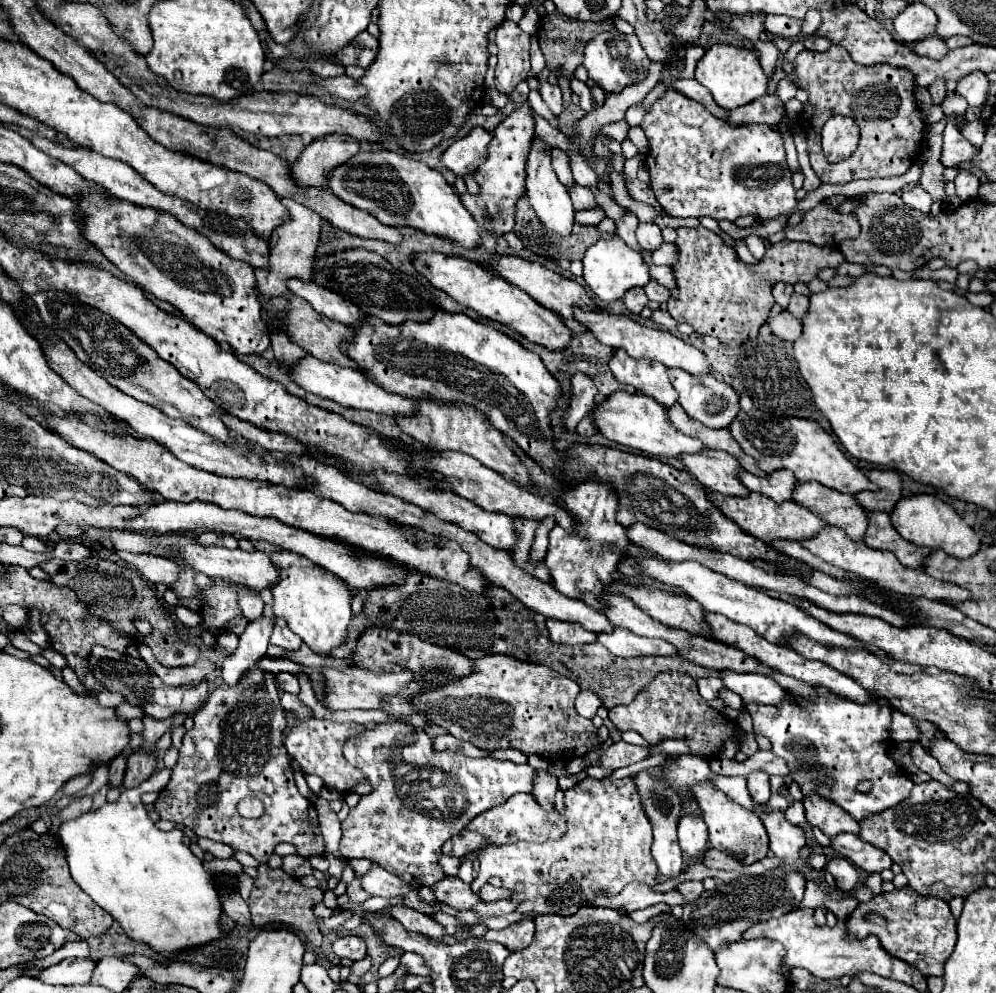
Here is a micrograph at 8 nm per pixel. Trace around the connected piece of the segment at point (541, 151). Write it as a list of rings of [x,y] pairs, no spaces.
[[[535,139],[529,151],[529,159],[527,159],[527,191],[529,191],[529,203],[535,209],[539,221],[545,225],[545,229],[559,233],[563,239],[567,239],[571,235],[571,227],[573,227],[573,205],[569,199],[567,189],[559,183],[553,167],[551,167],[551,155],[549,155],[551,147],[545,145],[543,141]]]

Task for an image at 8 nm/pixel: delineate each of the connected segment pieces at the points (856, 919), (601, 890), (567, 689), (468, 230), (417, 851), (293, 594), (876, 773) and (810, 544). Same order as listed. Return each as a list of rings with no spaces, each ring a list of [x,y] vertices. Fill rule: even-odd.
[[[909,887],[895,889],[891,893],[881,893],[867,903],[859,903],[857,909],[847,917],[847,935],[853,939],[865,939],[869,933],[875,933],[889,955],[899,957],[901,961],[917,967],[925,977],[943,975],[943,965],[953,953],[957,943],[957,921],[949,911],[949,903],[939,897],[923,897]],[[867,913],[879,913],[887,919],[887,927],[869,925],[863,917]]]
[[[583,779],[575,787],[565,791],[565,809],[561,811],[563,821],[567,823],[567,835],[557,841],[547,843],[511,843],[511,845],[495,845],[489,843],[489,847],[479,849],[477,861],[479,861],[479,873],[471,883],[474,893],[479,894],[482,885],[489,881],[489,877],[499,877],[503,881],[503,887],[511,891],[511,903],[515,903],[515,911],[523,915],[547,915],[547,913],[561,913],[571,907],[583,907],[593,905],[597,897],[615,897],[627,883],[647,883],[655,885],[657,877],[657,865],[651,855],[651,843],[653,843],[653,827],[647,819],[647,813],[643,811],[637,787],[633,779],[621,779],[621,781],[603,781],[603,779]]]
[[[485,655],[481,659],[471,659],[471,667],[473,667],[471,675],[435,687],[429,685],[421,687],[421,691],[411,697],[411,705],[417,711],[423,711],[427,721],[441,725],[453,737],[469,741],[483,751],[511,747],[523,751],[525,755],[537,753],[547,761],[557,759],[565,763],[575,757],[585,757],[587,753],[599,747],[595,725],[575,711],[575,699],[581,687],[573,679],[563,677],[545,665],[525,663],[509,655]]]
[[[359,151],[353,159],[333,169],[329,189],[345,203],[371,213],[383,225],[413,227],[427,235],[437,235],[463,249],[481,247],[481,229],[465,209],[455,189],[435,169],[391,151]]]
[[[383,723],[363,735],[351,737],[343,755],[367,775],[373,789],[361,797],[359,805],[341,823],[341,855],[375,861],[397,875],[409,873],[423,877],[425,885],[434,885],[445,877],[437,863],[443,843],[461,833],[483,811],[505,803],[519,791],[529,793],[535,775],[531,765],[517,765],[493,757],[471,759],[455,751],[437,751],[423,729],[401,723]],[[447,775],[463,775],[463,779],[445,779]]]
[[[289,551],[271,555],[271,561],[279,571],[279,583],[271,587],[275,617],[283,617],[287,627],[319,655],[329,655],[331,649],[341,647],[347,641],[347,629],[351,621],[351,593],[347,591],[345,583],[313,565],[309,559]]]
[[[815,687],[815,689],[819,689],[819,699],[815,699],[815,701],[807,701],[797,695],[789,695],[785,699],[785,703],[779,707],[755,705],[755,703],[747,705],[747,711],[753,717],[753,731],[769,737],[769,741],[773,745],[771,751],[787,761],[789,771],[791,771],[789,775],[801,787],[803,795],[807,797],[807,795],[815,793],[815,795],[839,805],[843,811],[853,815],[857,821],[867,819],[869,815],[879,815],[887,807],[895,807],[903,799],[907,799],[907,795],[911,795],[911,789],[915,783],[905,775],[905,771],[901,767],[895,765],[895,761],[889,753],[889,745],[893,743],[891,741],[891,709],[887,705],[879,705],[879,703],[859,705],[849,699],[837,697],[835,693],[827,691],[825,687]],[[861,781],[871,783],[869,793],[857,791],[857,785]]]
[[[827,525],[819,535],[815,535],[809,541],[803,541],[803,547],[807,547],[813,555],[821,557],[823,561],[833,563],[835,567],[843,567],[845,571],[851,571],[851,573],[855,573],[859,577],[865,577],[865,579],[875,581],[879,587],[885,587],[885,589],[891,589],[891,591],[899,591],[903,595],[949,601],[949,603],[961,603],[961,601],[969,601],[969,597],[973,597],[967,589],[955,585],[955,583],[933,579],[931,575],[927,575],[921,569],[901,567],[899,559],[895,559],[895,555],[891,551],[871,549],[863,541],[847,539],[847,533],[843,529],[839,529],[839,527],[835,527],[835,525]]]

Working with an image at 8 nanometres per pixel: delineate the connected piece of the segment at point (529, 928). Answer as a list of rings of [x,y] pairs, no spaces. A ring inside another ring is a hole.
[[[527,919],[527,921],[521,921],[521,923],[509,925],[501,931],[487,931],[483,935],[483,939],[501,943],[509,951],[521,951],[533,941],[533,933],[535,933],[535,925],[533,925],[531,919]]]

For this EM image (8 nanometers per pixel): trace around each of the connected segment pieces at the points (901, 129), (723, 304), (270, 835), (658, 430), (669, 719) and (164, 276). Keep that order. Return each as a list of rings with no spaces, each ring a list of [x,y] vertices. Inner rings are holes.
[[[833,45],[825,53],[805,49],[795,57],[793,63],[795,75],[801,83],[799,87],[809,91],[809,101],[803,105],[799,123],[807,133],[811,167],[821,183],[843,185],[853,179],[897,177],[909,171],[913,161],[921,155],[925,141],[925,125],[913,99],[915,77],[911,71],[887,67],[887,63],[879,63],[875,67],[859,67],[839,45]],[[833,115],[851,117],[861,131],[857,151],[851,155],[851,159],[841,163],[829,163],[821,149],[821,123]]]
[[[679,227],[675,245],[677,261],[673,263],[673,275],[679,295],[667,301],[667,311],[675,321],[685,321],[695,333],[713,335],[723,345],[733,341],[739,331],[747,331],[749,339],[759,335],[759,327],[769,319],[769,311],[775,303],[771,295],[775,281],[809,283],[819,269],[837,267],[845,261],[839,249],[783,239],[765,253],[763,261],[747,265],[737,257],[733,247],[725,245],[719,235],[703,227]]]
[[[253,667],[243,675],[235,687],[215,689],[207,703],[193,715],[195,727],[185,733],[183,747],[179,749],[179,761],[171,773],[171,781],[159,793],[155,811],[161,819],[169,819],[177,825],[193,829],[197,837],[209,837],[221,841],[235,851],[251,853],[259,863],[267,863],[273,849],[279,843],[293,843],[301,857],[321,855],[325,851],[319,831],[315,807],[297,791],[293,781],[293,769],[289,755],[283,747],[283,733],[287,727],[285,709],[279,703],[279,689],[275,677],[259,667]],[[243,797],[259,797],[265,805],[265,813],[259,819],[243,819],[237,813],[237,803]]]
[[[617,391],[609,395],[603,405],[597,407],[595,411],[595,425],[597,429],[611,441],[617,441],[625,447],[639,449],[647,457],[679,457],[683,453],[699,453],[703,451],[703,443],[695,437],[683,435],[669,419],[667,409],[655,399],[645,397],[641,393],[625,393]]]
[[[669,671],[657,673],[651,679],[651,683],[645,689],[641,689],[629,705],[615,705],[609,711],[609,719],[619,731],[637,731],[649,745],[661,743],[665,739],[685,741],[691,749],[691,755],[703,759],[717,755],[725,747],[725,741],[733,739],[739,731],[739,727],[731,719],[727,719],[717,709],[709,707],[709,703],[699,695],[695,679],[691,679],[687,673]]]
[[[101,193],[85,195],[77,203],[87,213],[83,235],[147,293],[171,303],[191,325],[219,343],[229,343],[237,353],[263,355],[269,349],[269,331],[261,319],[251,265],[229,259],[211,241],[169,213],[119,199],[105,199]]]

